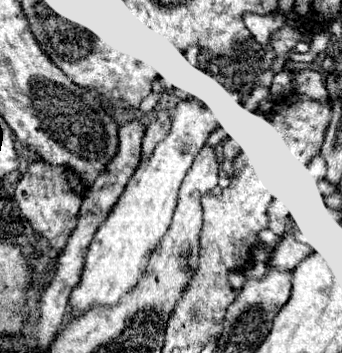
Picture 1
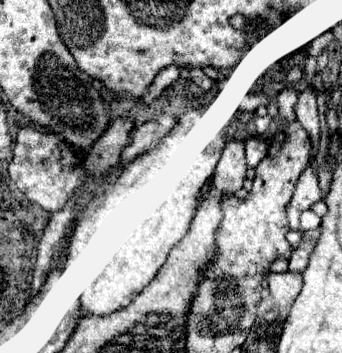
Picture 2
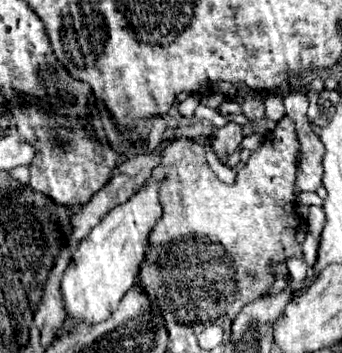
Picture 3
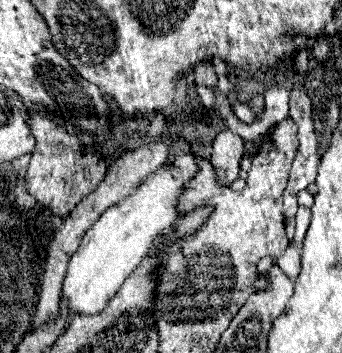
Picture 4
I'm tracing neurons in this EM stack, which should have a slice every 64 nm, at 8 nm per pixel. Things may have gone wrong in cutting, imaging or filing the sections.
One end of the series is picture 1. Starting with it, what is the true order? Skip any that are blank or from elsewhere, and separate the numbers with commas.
1, 2, 4, 3

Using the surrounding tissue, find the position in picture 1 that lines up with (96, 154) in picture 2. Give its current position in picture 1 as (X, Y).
(105, 172)

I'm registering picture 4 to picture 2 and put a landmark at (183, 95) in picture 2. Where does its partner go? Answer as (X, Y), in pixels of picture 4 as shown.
(188, 101)

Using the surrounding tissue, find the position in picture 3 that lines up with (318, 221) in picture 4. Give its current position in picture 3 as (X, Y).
(332, 227)

